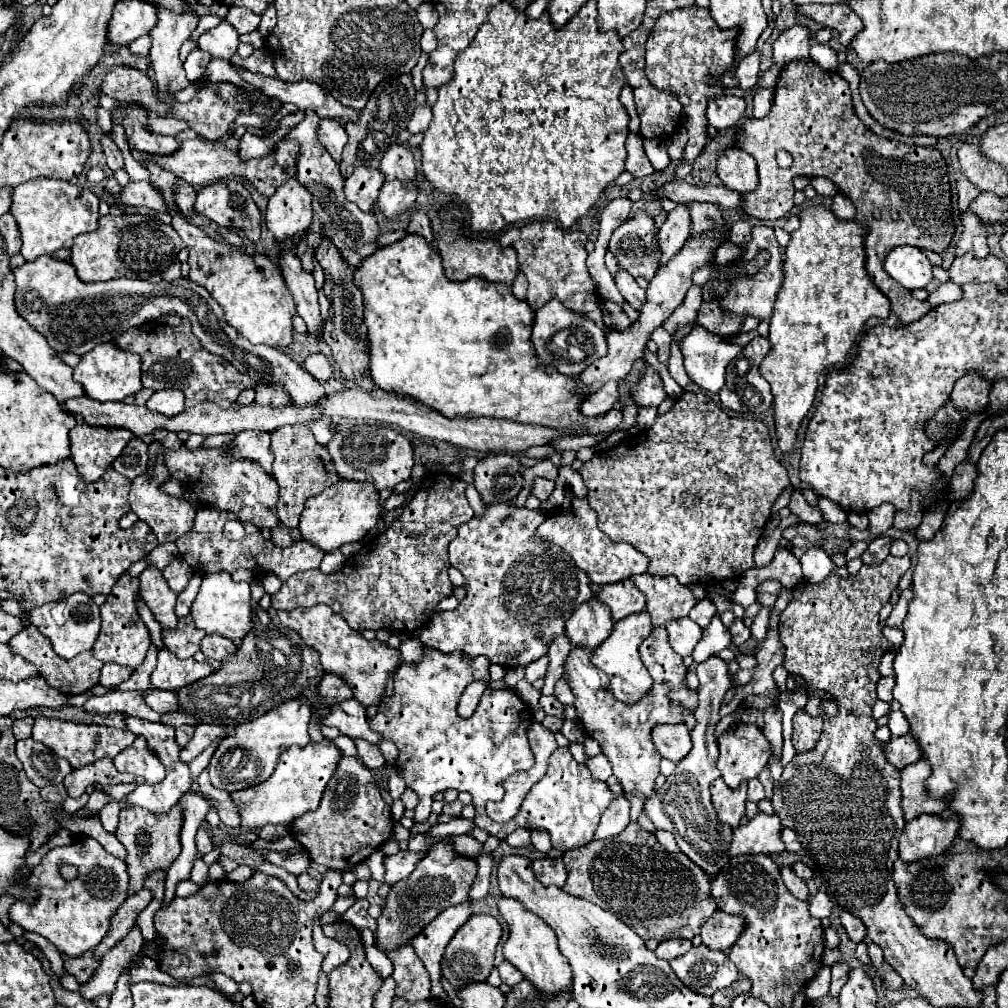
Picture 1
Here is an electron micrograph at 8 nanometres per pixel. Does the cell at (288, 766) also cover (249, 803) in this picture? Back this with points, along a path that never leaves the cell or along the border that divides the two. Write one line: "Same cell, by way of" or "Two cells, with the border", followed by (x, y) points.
Same cell, by way of (267, 788)

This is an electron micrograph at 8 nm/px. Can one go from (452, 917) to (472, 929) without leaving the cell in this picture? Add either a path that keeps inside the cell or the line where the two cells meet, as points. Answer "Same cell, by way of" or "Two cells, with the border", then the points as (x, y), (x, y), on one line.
Two cells, with the border (442, 976), (440, 965), (447, 944), (453, 939), (457, 930), (474, 914)

